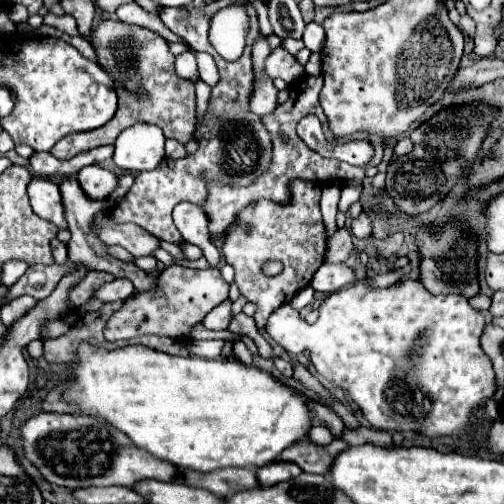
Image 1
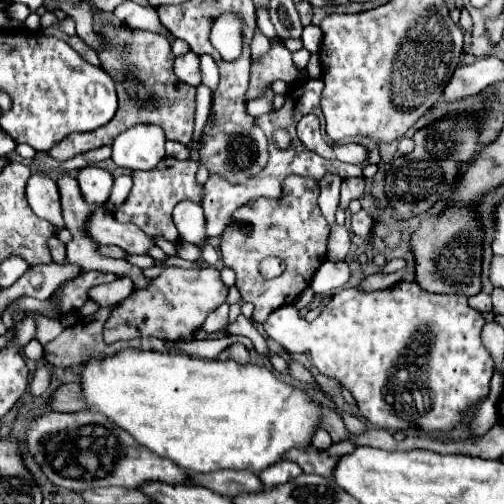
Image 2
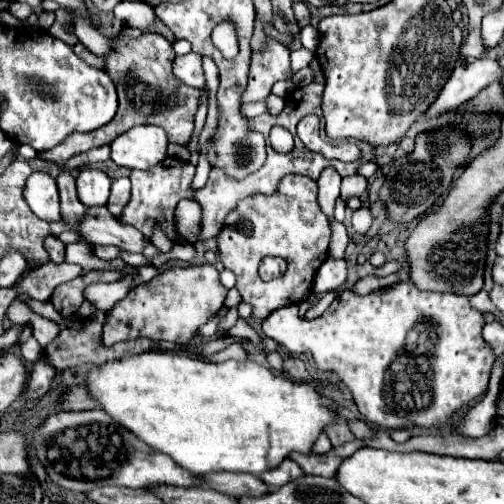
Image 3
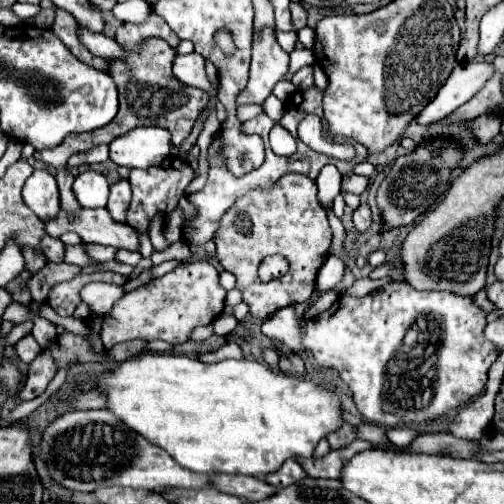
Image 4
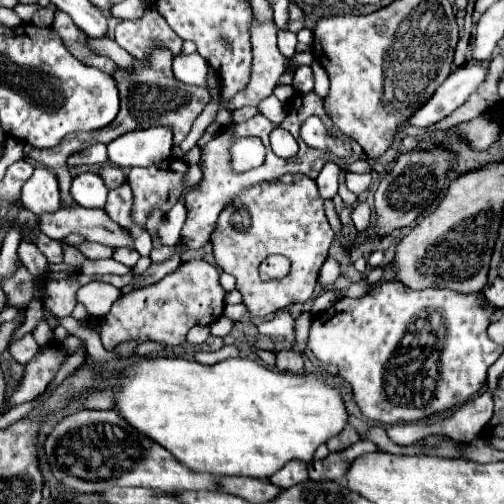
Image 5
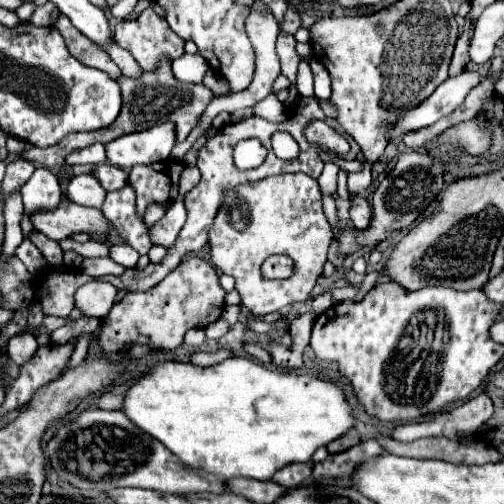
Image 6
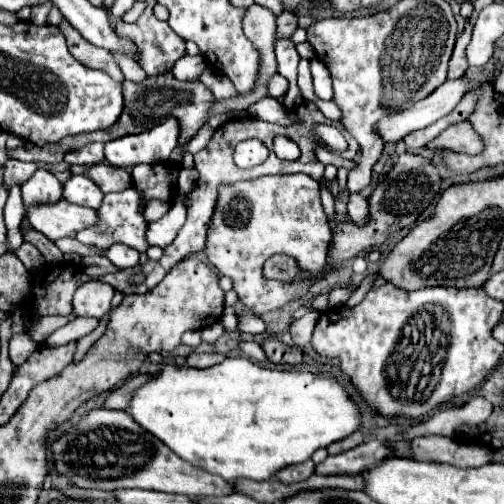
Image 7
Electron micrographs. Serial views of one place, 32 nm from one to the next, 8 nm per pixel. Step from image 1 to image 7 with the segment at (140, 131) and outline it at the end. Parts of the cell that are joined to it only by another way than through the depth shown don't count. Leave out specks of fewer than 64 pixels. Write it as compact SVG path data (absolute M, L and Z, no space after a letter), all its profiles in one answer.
M166 120L148 132L136 136L124 136L106 144L106 162L120 168L132 168L136 164L166 162L170 152L178 144L178 122Z

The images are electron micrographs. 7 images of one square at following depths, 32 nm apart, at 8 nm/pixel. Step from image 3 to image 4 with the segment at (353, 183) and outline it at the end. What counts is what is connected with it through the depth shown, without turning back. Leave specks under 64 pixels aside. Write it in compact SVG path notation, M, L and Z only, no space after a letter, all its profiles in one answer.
M350 174L346 178L342 178L342 190L344 192L350 192L350 194L362 194L366 188L368 188L368 182L370 178L366 176L358 176L358 174Z

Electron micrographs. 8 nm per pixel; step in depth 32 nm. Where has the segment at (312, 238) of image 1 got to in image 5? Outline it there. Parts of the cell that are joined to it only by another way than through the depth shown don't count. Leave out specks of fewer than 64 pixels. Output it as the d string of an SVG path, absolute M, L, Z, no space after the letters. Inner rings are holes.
M284 174L274 182L252 186L234 198L220 214L210 240L214 244L216 264L236 278L236 288L252 318L266 318L290 304L304 304L312 298L334 232L326 220L316 182L304 174ZM270 254L286 256L292 262L290 274L280 280L262 282L258 266Z

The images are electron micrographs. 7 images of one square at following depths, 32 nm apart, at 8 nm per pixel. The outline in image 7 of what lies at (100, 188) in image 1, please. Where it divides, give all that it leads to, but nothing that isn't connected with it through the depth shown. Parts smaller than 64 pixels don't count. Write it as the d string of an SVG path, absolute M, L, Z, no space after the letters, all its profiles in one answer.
M70 176L64 184L64 198L72 204L78 206L88 206L88 208L100 208L104 200L104 192L96 188L96 182L88 176Z

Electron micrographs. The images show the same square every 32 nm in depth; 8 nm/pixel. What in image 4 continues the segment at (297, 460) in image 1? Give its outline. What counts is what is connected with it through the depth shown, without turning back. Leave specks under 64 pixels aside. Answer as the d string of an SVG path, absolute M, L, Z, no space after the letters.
M354 440L352 444L344 446L344 448L338 448L338 450L330 450L324 458L296 458L298 464L306 470L308 476L312 478L340 478L340 470L344 466L344 462L348 462L356 452L360 450L368 450L372 448L370 442L364 442L364 440Z

